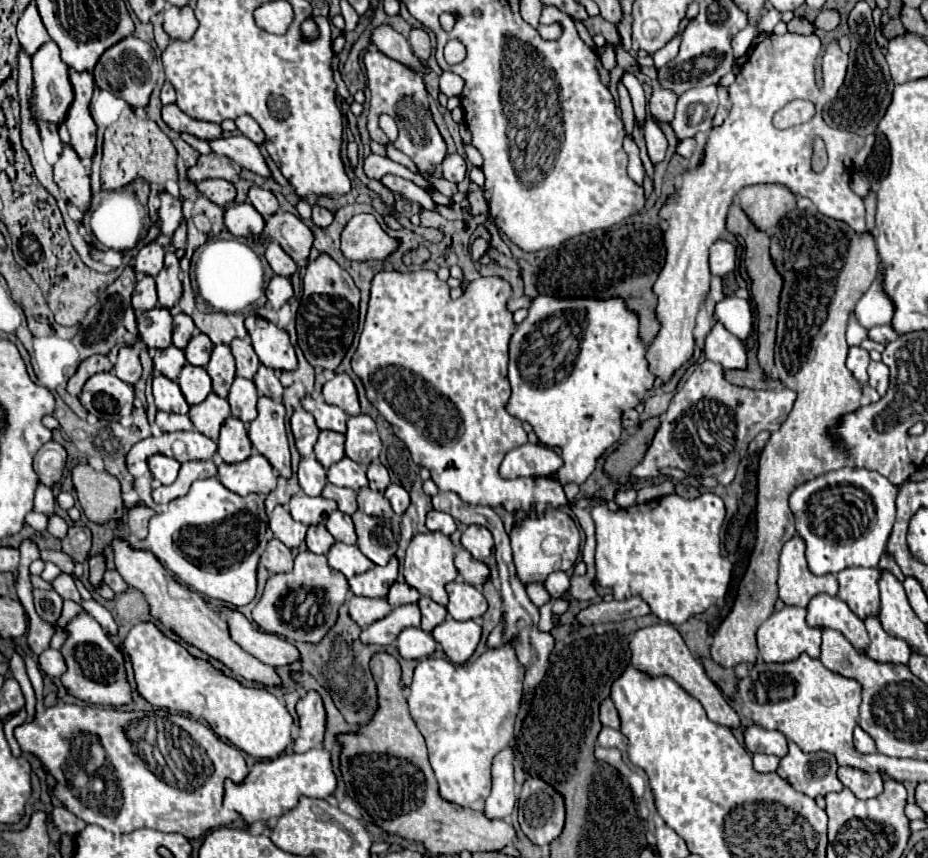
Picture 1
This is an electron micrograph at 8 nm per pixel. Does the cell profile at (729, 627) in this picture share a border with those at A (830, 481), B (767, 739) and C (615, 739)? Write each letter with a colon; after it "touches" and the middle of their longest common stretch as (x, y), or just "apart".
A: touches (803, 483)
B: apart
C: apart

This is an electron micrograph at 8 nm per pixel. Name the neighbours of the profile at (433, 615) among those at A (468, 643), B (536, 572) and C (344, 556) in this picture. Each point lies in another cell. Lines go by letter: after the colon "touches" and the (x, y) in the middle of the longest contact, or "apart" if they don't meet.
A: touches (439, 623)
B: apart
C: apart

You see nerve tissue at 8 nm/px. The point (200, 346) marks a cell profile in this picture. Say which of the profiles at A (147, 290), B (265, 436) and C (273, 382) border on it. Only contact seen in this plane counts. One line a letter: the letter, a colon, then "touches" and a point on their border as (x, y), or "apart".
A: apart
B: apart
C: apart

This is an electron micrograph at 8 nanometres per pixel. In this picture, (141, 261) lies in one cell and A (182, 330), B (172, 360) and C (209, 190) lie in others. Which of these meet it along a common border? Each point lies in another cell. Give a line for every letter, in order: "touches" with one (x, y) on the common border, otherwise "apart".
A: apart
B: apart
C: apart

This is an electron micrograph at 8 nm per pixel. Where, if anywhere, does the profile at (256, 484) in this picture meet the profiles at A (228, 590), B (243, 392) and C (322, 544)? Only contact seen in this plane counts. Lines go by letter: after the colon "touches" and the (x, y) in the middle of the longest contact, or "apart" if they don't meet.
A: touches (234, 491)
B: apart
C: apart

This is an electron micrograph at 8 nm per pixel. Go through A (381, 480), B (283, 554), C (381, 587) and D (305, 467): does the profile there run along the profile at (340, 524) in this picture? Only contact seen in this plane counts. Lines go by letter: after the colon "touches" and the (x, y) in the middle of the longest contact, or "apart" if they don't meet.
A: apart
B: apart
C: apart
D: apart

